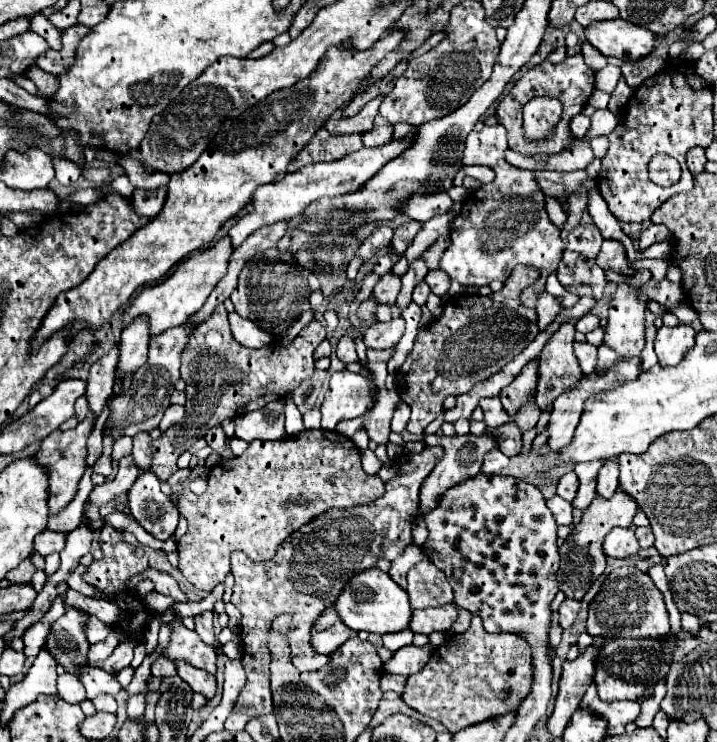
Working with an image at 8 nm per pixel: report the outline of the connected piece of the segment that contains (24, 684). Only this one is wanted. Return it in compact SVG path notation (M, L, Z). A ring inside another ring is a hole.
M40 650L26 678L6 692L6 704L2 710L2 724L8 724L14 712L36 700L38 694L56 694L56 660Z

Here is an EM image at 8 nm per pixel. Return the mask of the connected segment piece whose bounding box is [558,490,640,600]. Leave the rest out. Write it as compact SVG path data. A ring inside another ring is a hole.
M616 490L616 494L608 500L602 500L602 496L596 494L588 512L584 512L580 524L572 528L572 534L560 546L562 562L560 562L560 570L558 570L558 584L560 584L560 590L568 598L580 600L586 594L586 590L590 588L590 584L604 572L604 568L606 568L606 556L602 552L604 536L616 526L632 526L632 518L636 516L638 510L640 510L640 506L632 500L632 496L626 496L624 490Z

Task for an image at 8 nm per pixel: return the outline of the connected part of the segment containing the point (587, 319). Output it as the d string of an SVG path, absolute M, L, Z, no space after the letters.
M586 314L576 322L576 330L582 334L588 334L592 330L596 330L600 326L600 318L596 318L594 314Z

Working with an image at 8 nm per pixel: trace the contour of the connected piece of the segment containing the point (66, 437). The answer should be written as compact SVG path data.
M88 412L88 416L74 430L68 430L68 432L56 430L48 438L44 438L40 450L36 452L38 462L42 466L46 466L48 474L50 474L50 498L48 498L50 516L56 516L58 512L62 512L74 500L74 496L78 492L78 484L80 484L80 480L88 468L88 464L86 464L86 456L88 456L86 440L92 432L92 426L94 426L94 416L92 416L92 412Z

